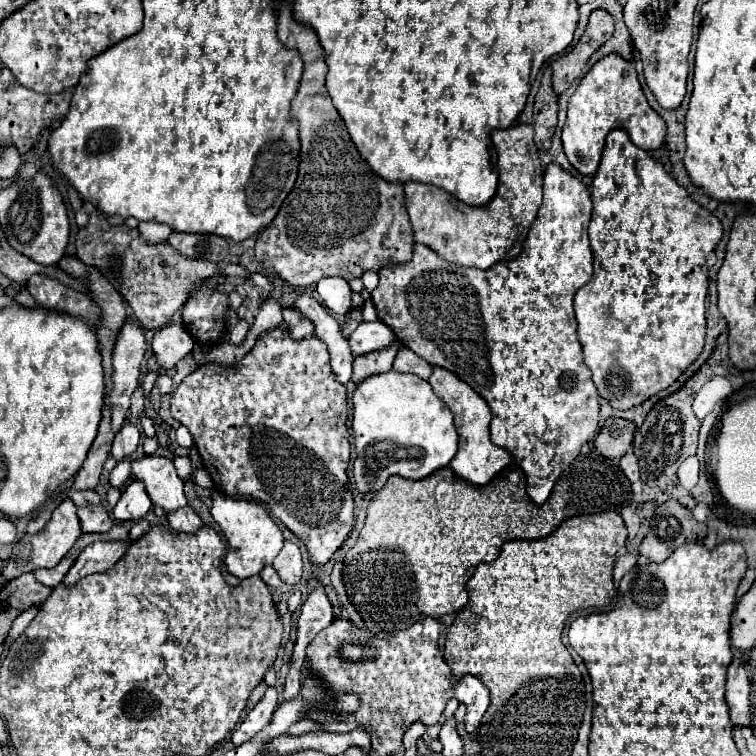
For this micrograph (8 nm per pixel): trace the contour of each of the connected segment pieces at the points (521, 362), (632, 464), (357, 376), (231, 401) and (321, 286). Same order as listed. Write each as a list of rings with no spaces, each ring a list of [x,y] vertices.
[[[550,163],[544,171],[544,201],[536,213],[536,221],[530,227],[530,233],[524,241],[524,249],[522,253],[512,259],[512,261],[500,261],[496,265],[492,265],[490,269],[476,269],[476,267],[460,267],[456,263],[448,263],[444,261],[438,253],[434,253],[432,249],[428,249],[426,245],[416,243],[414,245],[414,253],[412,259],[400,265],[386,265],[378,271],[380,275],[380,283],[372,293],[372,301],[374,307],[378,311],[378,319],[384,321],[396,335],[396,339],[406,345],[408,349],[412,349],[418,357],[426,359],[428,363],[432,363],[434,367],[442,367],[452,371],[458,379],[464,379],[476,393],[480,393],[486,403],[492,409],[492,423],[490,423],[490,437],[492,443],[506,449],[514,461],[520,465],[520,469],[526,473],[528,479],[528,495],[532,497],[532,501],[536,501],[538,505],[542,505],[556,479],[560,477],[560,473],[580,455],[580,447],[594,439],[598,433],[598,421],[600,421],[600,405],[598,405],[598,393],[596,387],[592,383],[590,371],[582,361],[582,345],[578,341],[578,333],[576,333],[576,317],[574,317],[574,309],[572,309],[572,299],[574,293],[584,287],[590,279],[592,279],[592,249],[590,249],[590,241],[588,241],[588,223],[590,223],[590,213],[592,213],[592,203],[590,203],[590,193],[584,187],[584,183],[570,175],[568,171],[564,171],[558,163]]]
[[[632,449],[622,457],[620,467],[622,467],[622,471],[626,473],[626,477],[628,477],[630,481],[638,481],[638,479],[640,479],[640,473],[638,473],[638,459],[636,459],[636,455],[634,455]]]
[[[394,343],[390,347],[384,347],[380,351],[372,351],[368,355],[358,355],[354,359],[354,375],[352,375],[352,381],[354,383],[362,383],[366,377],[372,377],[376,373],[384,373],[388,369],[392,369],[392,363],[398,355],[398,349],[402,345],[400,343]]]
[[[276,327],[276,329],[266,331],[264,339],[256,343],[256,347],[238,363],[234,371],[228,371],[220,365],[204,365],[196,369],[194,373],[190,373],[172,393],[170,411],[172,411],[172,417],[180,421],[184,427],[188,427],[188,431],[192,433],[196,449],[202,457],[202,465],[210,473],[216,489],[220,489],[228,497],[240,497],[240,499],[252,497],[256,501],[266,503],[270,513],[276,515],[306,545],[312,565],[324,567],[332,559],[332,555],[342,547],[348,533],[354,529],[354,493],[350,489],[350,479],[348,479],[348,461],[350,461],[350,433],[346,425],[348,401],[346,401],[346,385],[336,381],[332,367],[330,367],[328,347],[324,341],[318,339],[316,333],[312,333],[308,339],[292,339],[286,327]]]
[[[324,277],[316,287],[322,303],[336,315],[344,315],[352,307],[352,289],[342,277]]]

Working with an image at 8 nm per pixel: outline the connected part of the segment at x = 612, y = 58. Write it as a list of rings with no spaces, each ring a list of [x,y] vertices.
[[[612,53],[602,57],[580,81],[576,93],[568,103],[568,117],[562,129],[562,145],[568,161],[582,175],[594,175],[602,157],[606,135],[614,129],[624,129],[636,147],[644,151],[654,151],[664,143],[666,125],[662,117],[648,105],[638,73],[620,55]]]

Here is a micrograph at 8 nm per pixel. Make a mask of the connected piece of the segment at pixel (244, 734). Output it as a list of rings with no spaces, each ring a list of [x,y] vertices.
[[[268,687],[264,697],[254,705],[252,711],[248,711],[246,719],[232,731],[230,741],[234,745],[242,745],[244,741],[250,741],[258,731],[262,731],[270,723],[276,703],[278,703],[278,691],[276,687]]]

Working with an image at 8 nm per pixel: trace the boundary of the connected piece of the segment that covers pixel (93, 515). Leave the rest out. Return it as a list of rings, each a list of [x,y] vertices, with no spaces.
[[[104,505],[78,507],[78,517],[80,517],[82,533],[104,533],[112,527],[110,513],[104,509]]]

